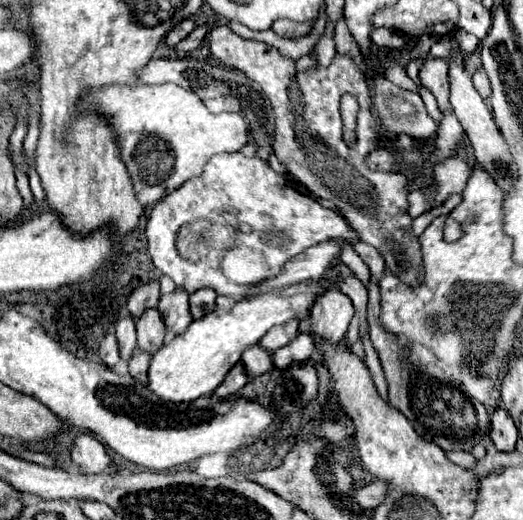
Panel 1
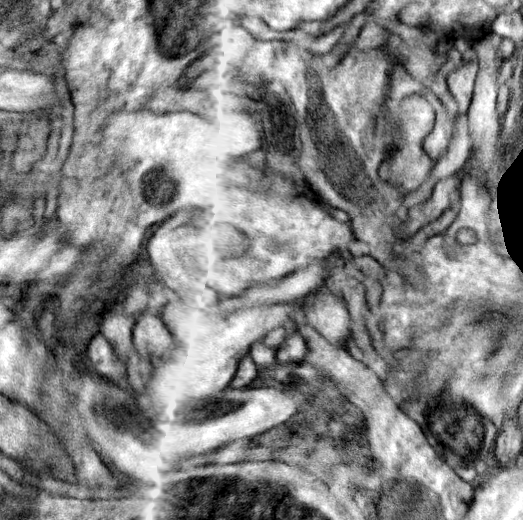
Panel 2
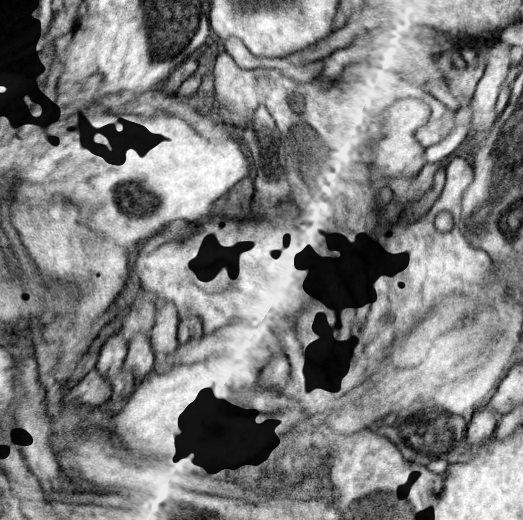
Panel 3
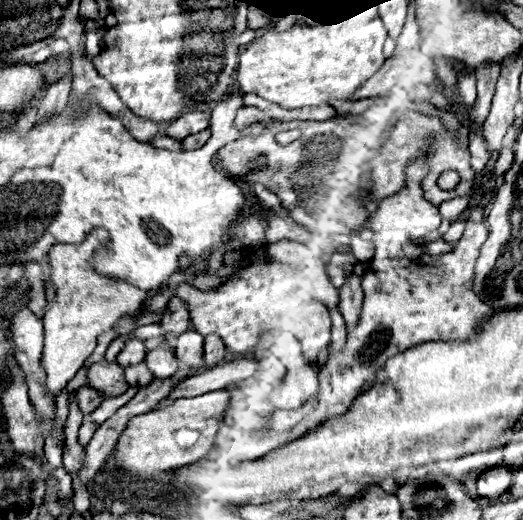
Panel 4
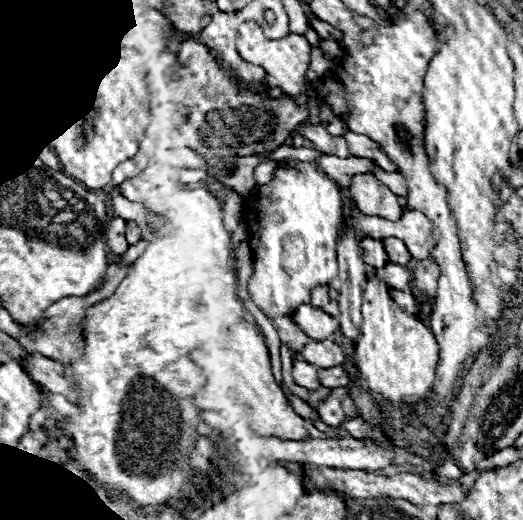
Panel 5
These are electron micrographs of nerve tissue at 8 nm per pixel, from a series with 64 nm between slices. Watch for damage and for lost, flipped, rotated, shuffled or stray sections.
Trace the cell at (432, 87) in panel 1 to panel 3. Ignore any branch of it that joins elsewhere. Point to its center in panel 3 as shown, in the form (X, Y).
(464, 81)

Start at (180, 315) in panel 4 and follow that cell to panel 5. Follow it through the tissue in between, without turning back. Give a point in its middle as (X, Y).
(289, 333)

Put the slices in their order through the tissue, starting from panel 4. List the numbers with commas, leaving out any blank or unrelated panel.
4, 5, 3, 2, 1

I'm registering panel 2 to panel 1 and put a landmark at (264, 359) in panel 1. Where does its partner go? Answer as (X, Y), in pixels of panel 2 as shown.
(269, 358)

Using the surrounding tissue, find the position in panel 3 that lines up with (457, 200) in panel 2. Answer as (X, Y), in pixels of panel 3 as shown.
(441, 180)

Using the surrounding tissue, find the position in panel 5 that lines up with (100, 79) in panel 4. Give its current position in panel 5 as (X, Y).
(34, 316)

